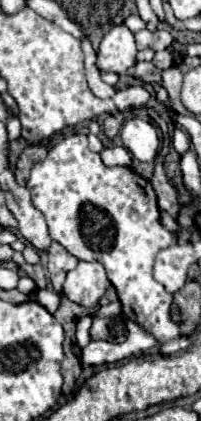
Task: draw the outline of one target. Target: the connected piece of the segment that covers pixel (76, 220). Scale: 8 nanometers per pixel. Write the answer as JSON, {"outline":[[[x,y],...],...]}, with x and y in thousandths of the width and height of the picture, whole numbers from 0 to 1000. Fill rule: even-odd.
{"outline":[[[353,321],[284,340],[224,373],[224,382],[184,387],[154,401],[154,420],[134,430],[134,449],[154,454],[164,487],[224,511],[244,534],[244,558],[264,572],[303,577],[353,606],[413,620],[493,620],[552,677],[582,686],[592,715],[612,724],[612,748],[721,786],[741,786],[791,815],[831,815],[881,805],[891,796],[771,796],[771,734],[841,734],[861,705],[821,691],[801,672],[761,663],[771,610],[801,591],[871,577],[871,553],[831,549],[791,525],[781,468],[731,425],[682,416],[652,397],[532,397],[512,392],[493,363],[463,363],[433,349],[433,321]]]}

